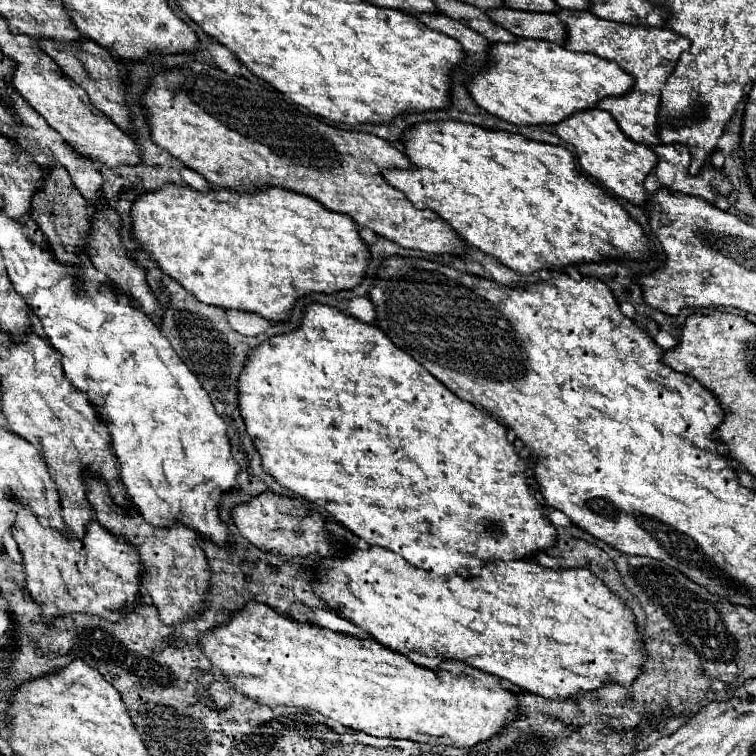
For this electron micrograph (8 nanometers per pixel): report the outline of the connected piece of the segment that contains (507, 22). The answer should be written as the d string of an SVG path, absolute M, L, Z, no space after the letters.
M498 7L490 9L488 15L496 25L502 25L516 37L546 39L558 45L564 43L564 27L562 27L564 23L558 17L554 17L554 13L530 13L530 11Z

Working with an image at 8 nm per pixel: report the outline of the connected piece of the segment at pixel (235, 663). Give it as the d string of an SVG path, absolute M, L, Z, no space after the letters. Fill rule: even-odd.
M248 601L238 613L230 613L226 625L202 633L198 647L206 653L206 659L222 671L224 679L250 699L270 707L294 705L312 709L328 719L340 721L348 729L376 737L414 739L428 745L472 747L488 741L516 715L512 693L494 675L462 665L460 661L442 661L438 673L434 673L434 669L420 667L374 639L358 639L312 623L300 623L256 601Z

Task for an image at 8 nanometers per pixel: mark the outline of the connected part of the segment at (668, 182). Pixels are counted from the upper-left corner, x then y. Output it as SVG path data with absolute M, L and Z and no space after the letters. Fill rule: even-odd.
M672 143L672 145L654 145L652 151L658 157L656 167L652 173L658 177L660 185L674 193L686 193L702 197L704 201L714 201L714 193L728 195L732 185L726 179L726 175L711 164L702 167L702 173L698 177L688 175L690 165L690 151L686 145ZM712 179L714 179L714 191L712 191Z

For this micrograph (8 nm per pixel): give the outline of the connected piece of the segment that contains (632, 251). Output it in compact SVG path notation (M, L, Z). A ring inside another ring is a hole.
M424 121L406 129L400 137L412 169L382 169L382 177L418 207L442 217L462 241L498 259L502 265L528 275L540 269L558 269L606 257L644 259L650 245L642 227L630 219L624 207L592 179L582 177L574 157L564 147L532 141L518 133L490 131L462 121Z

